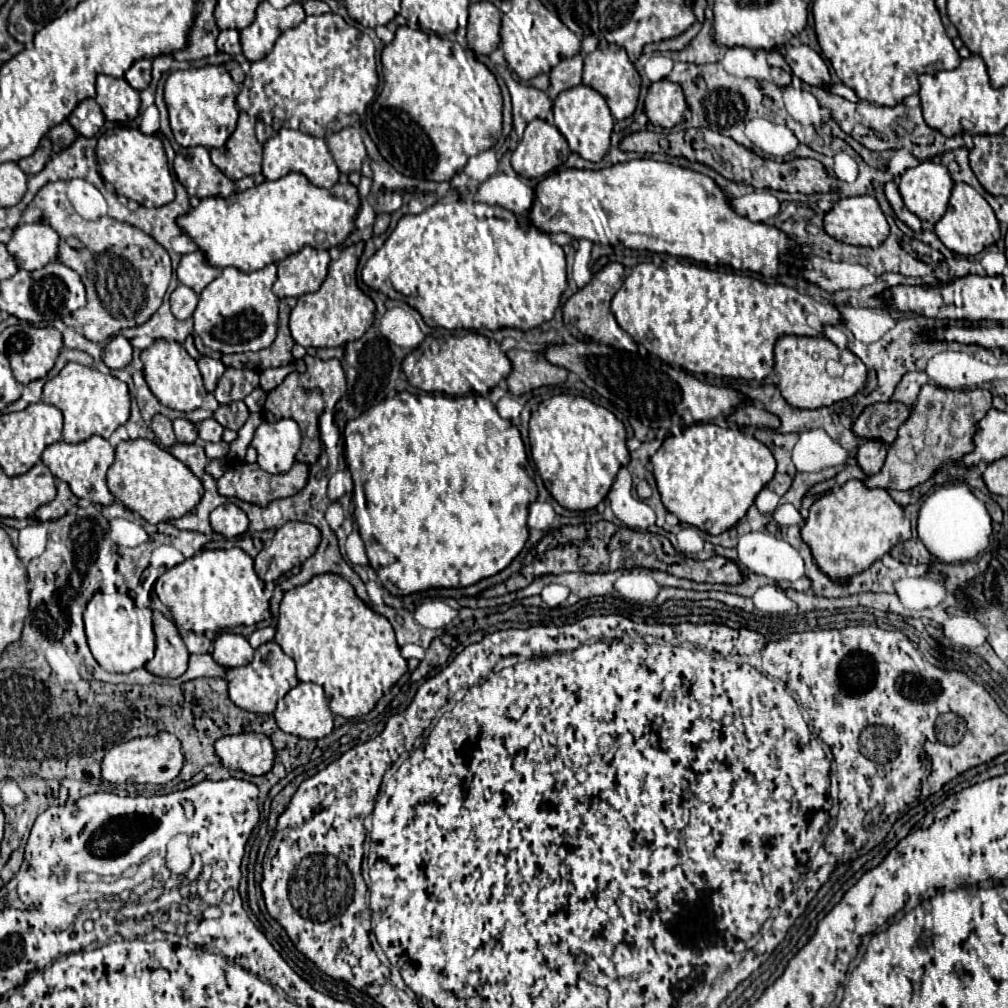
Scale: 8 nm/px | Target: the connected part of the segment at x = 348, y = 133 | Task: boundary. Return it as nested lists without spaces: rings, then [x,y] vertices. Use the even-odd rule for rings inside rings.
[[[343,128],[339,132],[335,132],[333,136],[327,138],[327,146],[329,152],[333,154],[337,168],[345,174],[349,172],[359,172],[361,170],[361,162],[367,156],[365,144],[361,140],[361,132],[359,128]]]

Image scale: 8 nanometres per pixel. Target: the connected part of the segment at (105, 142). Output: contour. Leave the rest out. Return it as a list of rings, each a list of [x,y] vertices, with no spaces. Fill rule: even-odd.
[[[117,128],[113,134],[99,138],[97,162],[101,168],[101,178],[113,186],[117,196],[135,200],[145,208],[165,206],[175,198],[167,156],[157,136],[147,136],[137,128]]]

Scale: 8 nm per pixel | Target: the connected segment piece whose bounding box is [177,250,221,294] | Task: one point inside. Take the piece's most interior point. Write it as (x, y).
(194, 271)

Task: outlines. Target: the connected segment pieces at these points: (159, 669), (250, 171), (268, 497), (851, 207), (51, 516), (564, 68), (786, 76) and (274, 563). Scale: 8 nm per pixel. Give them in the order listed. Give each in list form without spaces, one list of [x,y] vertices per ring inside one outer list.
[[[155,610],[153,630],[157,638],[157,648],[153,660],[149,660],[145,668],[161,678],[179,678],[187,670],[189,652],[179,636],[177,626],[171,620],[167,620],[159,610]]]
[[[241,112],[237,130],[223,148],[211,150],[211,162],[233,182],[243,176],[261,174],[263,146],[255,138],[255,118]]]
[[[299,460],[285,474],[267,474],[267,472],[263,472],[259,468],[259,464],[247,464],[247,462],[239,464],[239,462],[233,462],[233,464],[227,466],[225,474],[219,478],[217,486],[219,486],[219,494],[223,494],[223,496],[237,496],[237,498],[241,498],[245,502],[267,506],[271,500],[297,494],[305,486],[307,474],[309,474],[309,466],[305,462],[299,462]]]
[[[873,196],[839,200],[825,214],[825,232],[839,242],[877,248],[889,236],[889,224]]]
[[[57,482],[57,496],[55,496],[55,500],[49,502],[49,504],[43,504],[43,506],[35,512],[35,516],[37,516],[37,520],[41,520],[41,522],[59,520],[61,516],[65,516],[65,514],[69,512],[69,508],[71,508],[73,504],[77,504],[77,500],[79,500],[79,498],[69,490],[67,482]]]
[[[583,54],[563,58],[557,66],[551,68],[551,86],[547,90],[549,98],[555,98],[561,90],[579,86],[583,80]]]
[[[773,67],[770,72],[771,80],[779,87],[785,87],[792,81],[792,75],[780,68]]]
[[[307,522],[283,524],[273,540],[257,554],[255,572],[261,580],[271,582],[295,566],[301,566],[319,546],[321,532]]]

